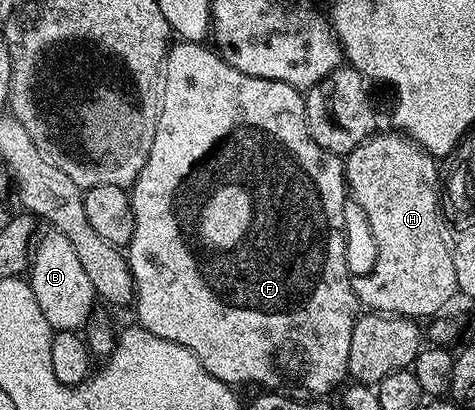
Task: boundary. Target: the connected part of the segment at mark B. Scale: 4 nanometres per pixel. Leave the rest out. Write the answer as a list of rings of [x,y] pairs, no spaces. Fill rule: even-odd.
[[[47,230],[40,240],[38,237],[29,265],[29,283],[37,298],[37,306],[41,306],[41,314],[45,314],[55,332],[82,329],[82,324],[86,325],[92,319],[91,311],[94,310],[95,304],[97,305],[93,282],[89,282],[89,277],[81,267],[81,261],[77,259],[77,254],[65,234]]]

